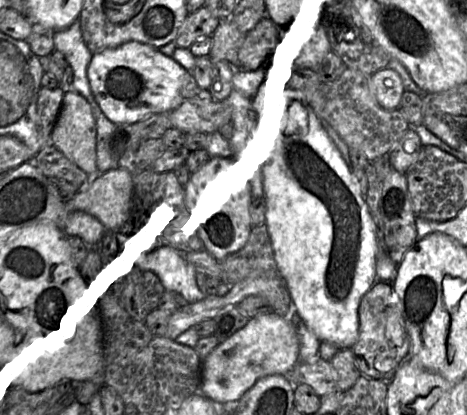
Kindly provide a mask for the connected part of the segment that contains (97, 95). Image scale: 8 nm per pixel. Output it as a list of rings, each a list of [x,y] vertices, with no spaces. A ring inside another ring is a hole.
[[[129,41],[93,54],[87,69],[87,77],[95,101],[105,116],[116,125],[132,124],[157,114],[172,112],[185,101],[183,89],[186,85],[196,82],[192,72],[187,71],[173,57],[137,41]]]

